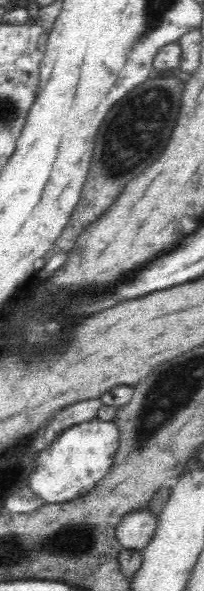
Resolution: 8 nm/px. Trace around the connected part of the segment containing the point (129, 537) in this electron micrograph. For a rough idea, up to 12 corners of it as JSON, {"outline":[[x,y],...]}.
{"outline":[[145,508],[117,524],[121,547],[141,551],[154,536],[156,517]]}

